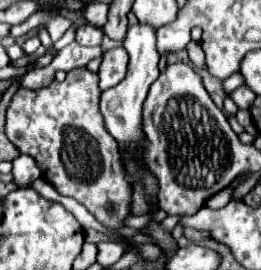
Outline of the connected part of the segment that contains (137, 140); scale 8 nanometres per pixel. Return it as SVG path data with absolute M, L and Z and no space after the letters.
M137 24L127 30L127 40L123 42L125 50L129 52L129 72L123 82L115 88L105 90L101 94L101 114L105 118L107 132L117 140L119 150L123 156L127 154L141 154L145 150L145 132L143 132L143 116L141 104L149 92L149 86L159 78L159 54L155 52L155 28Z

